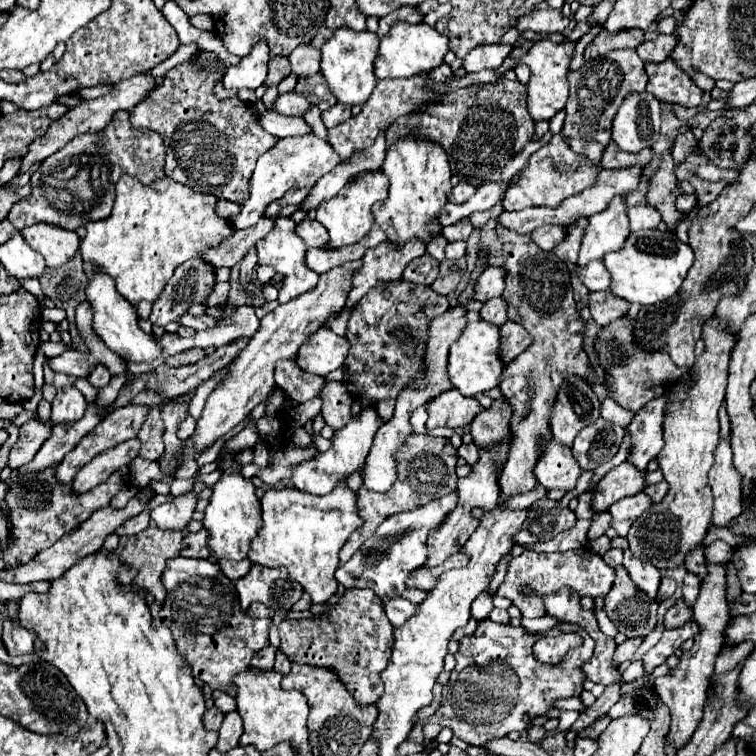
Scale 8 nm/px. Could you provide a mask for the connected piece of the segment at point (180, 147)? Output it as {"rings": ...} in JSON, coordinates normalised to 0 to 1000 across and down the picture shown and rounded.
{"rings":[[[261,67],[245,83],[239,83],[218,97],[213,112],[208,112],[200,120],[200,126],[173,147],[173,163],[184,171],[208,173],[216,181],[218,200],[221,200],[221,208],[218,208],[218,231],[221,234],[226,234],[258,253],[279,255],[290,263],[303,263],[303,266],[319,269],[327,263],[329,237],[337,224],[340,210],[366,189],[366,181],[353,176],[345,168],[343,152],[335,149],[335,142],[329,136],[321,136],[313,128],[292,134],[282,126],[282,115],[284,115],[284,110],[290,110],[295,104],[295,97],[298,97],[295,83],[287,83],[282,91],[271,91],[271,86],[263,83],[263,67]]]}

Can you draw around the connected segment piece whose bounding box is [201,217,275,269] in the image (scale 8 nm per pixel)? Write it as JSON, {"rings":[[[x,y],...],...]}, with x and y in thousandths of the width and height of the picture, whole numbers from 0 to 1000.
{"rings":[[[348,287],[337,300],[329,300],[324,306],[311,306],[311,311],[306,311],[306,316],[298,316],[295,321],[290,321],[290,327],[279,327],[279,332],[269,332],[266,343],[284,356],[290,356],[290,353],[306,356],[311,348],[319,345],[319,340],[324,337],[324,332],[332,324],[337,324],[343,316],[348,316],[353,311],[353,306],[361,303],[361,295],[364,295],[364,290]]]}

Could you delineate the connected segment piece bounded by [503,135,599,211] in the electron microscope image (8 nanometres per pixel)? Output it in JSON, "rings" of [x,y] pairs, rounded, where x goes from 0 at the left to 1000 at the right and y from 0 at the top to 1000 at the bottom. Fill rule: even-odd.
{"rings":[[[731,179],[726,189],[721,189],[713,200],[708,200],[697,218],[679,234],[676,245],[668,253],[665,261],[665,276],[668,279],[689,279],[694,274],[737,274],[747,261],[769,255],[771,250],[782,247],[787,242],[787,234],[792,229],[792,221],[782,218],[771,205],[763,205],[750,192],[750,184],[742,179]]]}

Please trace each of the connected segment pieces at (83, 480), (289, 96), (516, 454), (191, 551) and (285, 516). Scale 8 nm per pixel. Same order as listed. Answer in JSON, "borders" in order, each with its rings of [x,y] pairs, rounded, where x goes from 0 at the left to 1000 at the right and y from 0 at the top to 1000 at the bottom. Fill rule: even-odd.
{"borders":[[[[171,581],[171,583],[163,583],[160,589],[149,591],[149,594],[142,594],[139,599],[131,599],[126,607],[120,607],[97,634],[97,647],[99,649],[118,649],[123,644],[128,644],[131,639],[136,639],[149,623],[155,623],[157,618],[163,615],[171,615],[181,599],[184,599],[184,581]]],[[[380,120],[380,123],[366,126],[366,131],[361,136],[361,147],[372,149],[372,152],[385,152],[385,155],[398,155],[406,144],[409,144],[406,131],[401,131],[390,120]]],[[[647,290],[636,300],[634,332],[644,332],[644,351],[665,353],[668,382],[663,393],[671,398],[671,419],[681,427],[692,427],[705,448],[702,459],[697,459],[697,464],[687,467],[671,483],[671,491],[665,491],[665,507],[660,507],[660,515],[679,538],[679,583],[671,615],[660,631],[660,642],[668,657],[681,657],[710,644],[710,634],[702,626],[716,599],[716,578],[729,575],[726,552],[737,515],[747,504],[747,493],[763,493],[771,501],[779,501],[784,488],[771,464],[771,425],[758,398],[755,361],[750,351],[742,348],[731,335],[716,332],[697,311],[660,300],[660,290]],[[726,361],[734,369],[726,369]],[[694,512],[700,512],[700,517],[692,517]]],[[[271,700],[261,702],[261,705],[247,705],[242,710],[242,726],[239,726],[239,734],[242,737],[276,737],[279,729],[276,729],[276,721],[274,721],[274,710],[276,705]]],[[[459,636],[448,639],[443,649],[433,655],[406,655],[390,644],[380,644],[374,649],[351,649],[345,657],[345,687],[348,694],[340,702],[340,710],[335,713],[329,742],[351,750],[380,750],[382,761],[411,787],[414,798],[430,798],[435,790],[446,784],[446,769],[440,763],[446,745],[448,745],[448,729],[462,713],[462,708],[480,694],[472,668],[470,668],[470,652],[459,644]]]]}

